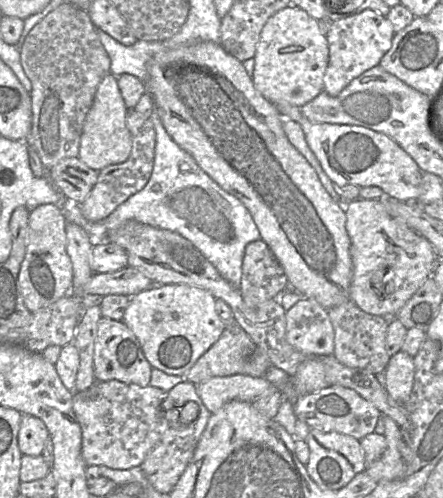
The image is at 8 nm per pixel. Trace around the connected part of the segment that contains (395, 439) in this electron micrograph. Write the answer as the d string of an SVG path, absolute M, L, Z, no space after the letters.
M382 417L385 424L386 448L379 459L366 467L366 472L377 482L401 477L406 465L399 451L400 427L391 417Z

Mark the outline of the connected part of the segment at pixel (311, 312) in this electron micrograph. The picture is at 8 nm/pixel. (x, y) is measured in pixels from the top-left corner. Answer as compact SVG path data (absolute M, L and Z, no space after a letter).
M309 298L300 300L285 313L286 341L308 356L333 355L334 330L327 309Z

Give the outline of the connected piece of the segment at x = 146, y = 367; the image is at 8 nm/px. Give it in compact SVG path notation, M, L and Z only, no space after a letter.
M101 317L94 349L94 371L97 381L118 380L126 384L149 386L153 367L146 359L135 334L122 322Z

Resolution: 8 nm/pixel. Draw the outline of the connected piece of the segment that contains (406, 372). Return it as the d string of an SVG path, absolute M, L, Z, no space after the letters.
M403 351L392 355L383 371L382 383L388 395L404 404L412 391L415 374L413 357Z

